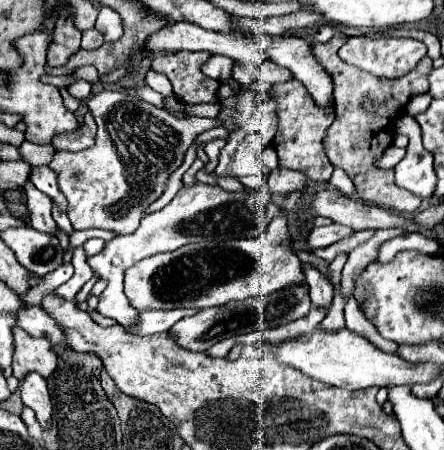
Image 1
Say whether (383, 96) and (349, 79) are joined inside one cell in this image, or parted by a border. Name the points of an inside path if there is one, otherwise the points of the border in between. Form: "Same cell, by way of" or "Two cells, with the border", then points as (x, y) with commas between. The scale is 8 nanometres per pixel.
Same cell, by way of (378, 92)

